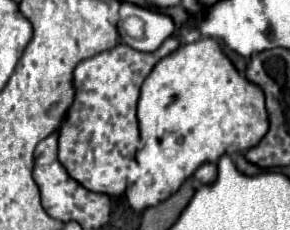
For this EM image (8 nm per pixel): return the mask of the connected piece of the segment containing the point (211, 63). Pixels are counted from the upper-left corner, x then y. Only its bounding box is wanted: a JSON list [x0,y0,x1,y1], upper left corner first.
[127,38,269,212]

